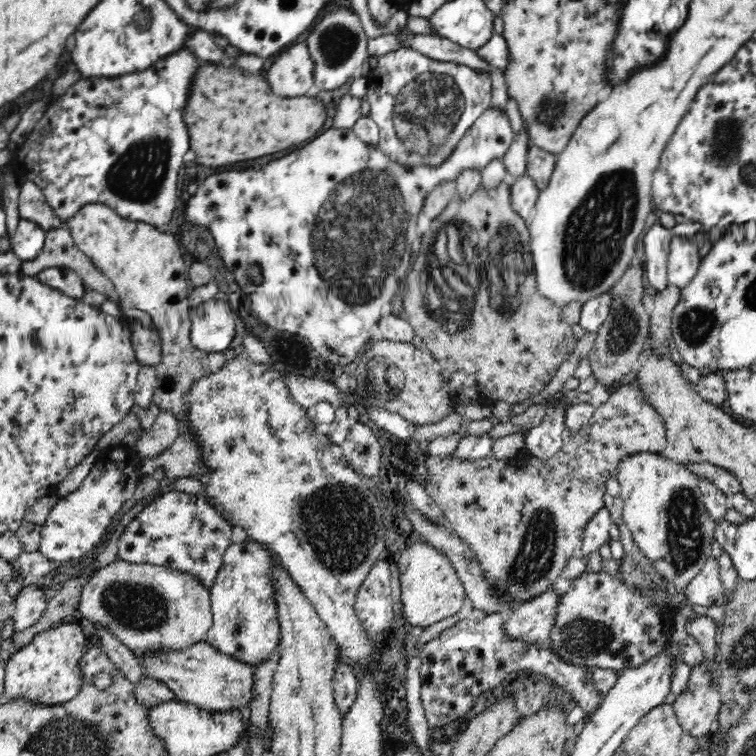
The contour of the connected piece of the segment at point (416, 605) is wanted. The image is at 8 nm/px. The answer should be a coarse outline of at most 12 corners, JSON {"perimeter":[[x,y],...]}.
{"perimeter":[[422,540],[400,556],[404,615],[454,616],[467,593],[444,551]]}

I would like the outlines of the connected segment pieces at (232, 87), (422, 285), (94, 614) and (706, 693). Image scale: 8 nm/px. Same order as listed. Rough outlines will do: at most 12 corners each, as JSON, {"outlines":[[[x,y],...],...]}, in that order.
{"outlines":[[[233,65],[198,68],[194,159],[262,158],[324,132],[313,92],[272,94]],[[511,181],[422,236],[403,316],[454,405],[513,405],[577,341]],[[117,558],[78,611],[139,661],[186,651],[213,626],[184,572]],[[705,663],[673,710],[682,730],[710,736],[721,710]]]}

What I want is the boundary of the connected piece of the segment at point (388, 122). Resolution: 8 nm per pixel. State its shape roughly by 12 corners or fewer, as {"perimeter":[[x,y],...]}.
{"perimeter":[[412,47],[379,57],[388,162],[445,164],[492,107],[490,76]]}

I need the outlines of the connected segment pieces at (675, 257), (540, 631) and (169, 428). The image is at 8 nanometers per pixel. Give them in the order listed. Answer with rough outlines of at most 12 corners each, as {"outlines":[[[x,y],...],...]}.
{"outlines":[[[673,237],[667,260],[670,285],[684,288],[702,255],[691,238]],[[548,588],[510,614],[513,638],[547,647],[563,598]],[[160,411],[133,450],[140,461],[158,458],[175,440],[179,420]]]}

